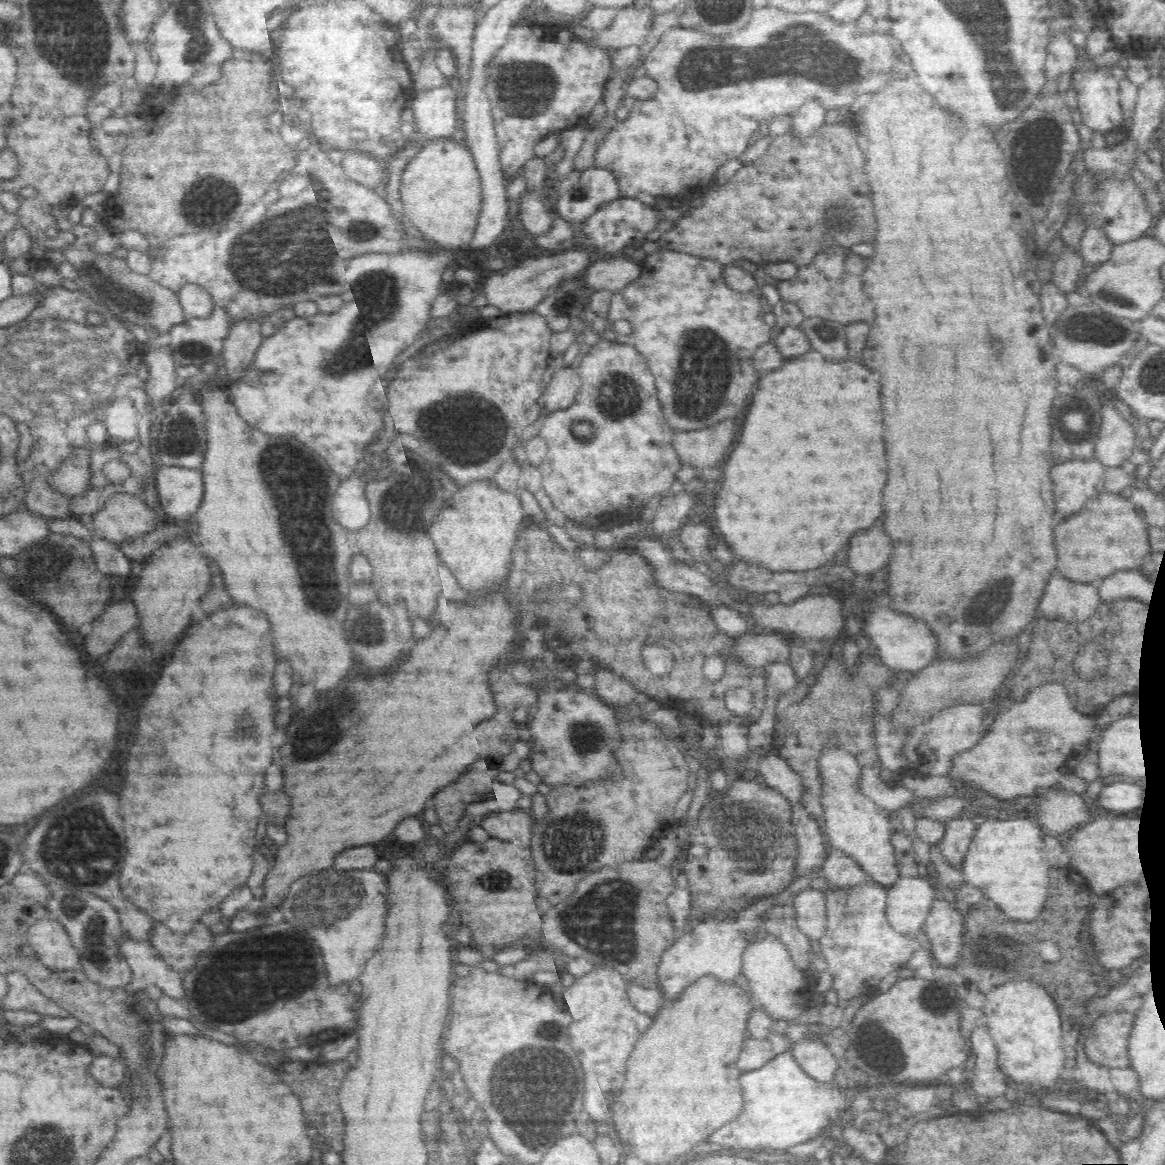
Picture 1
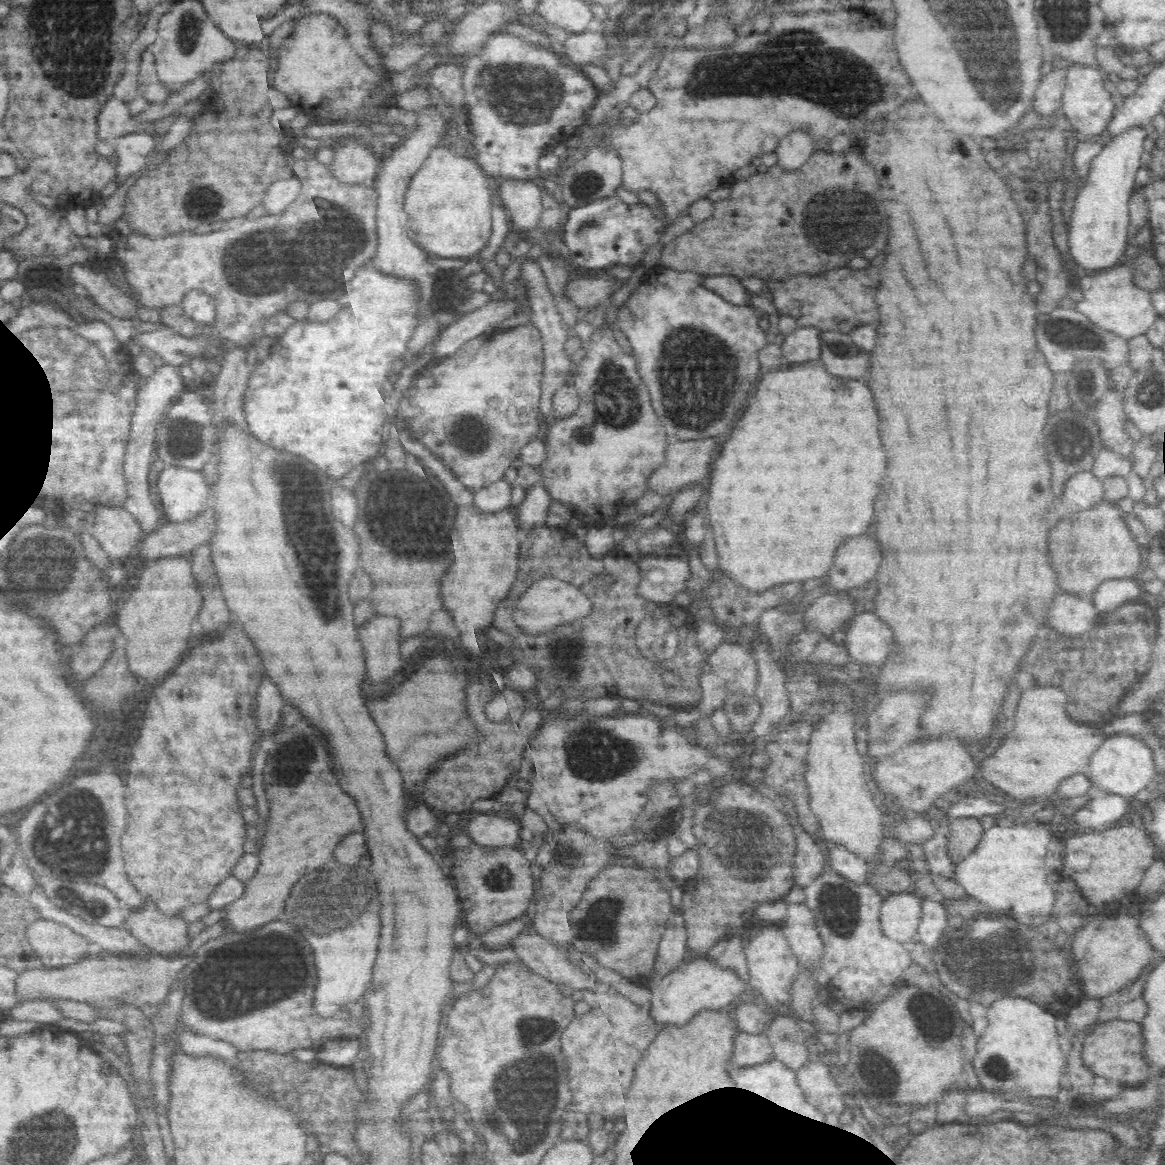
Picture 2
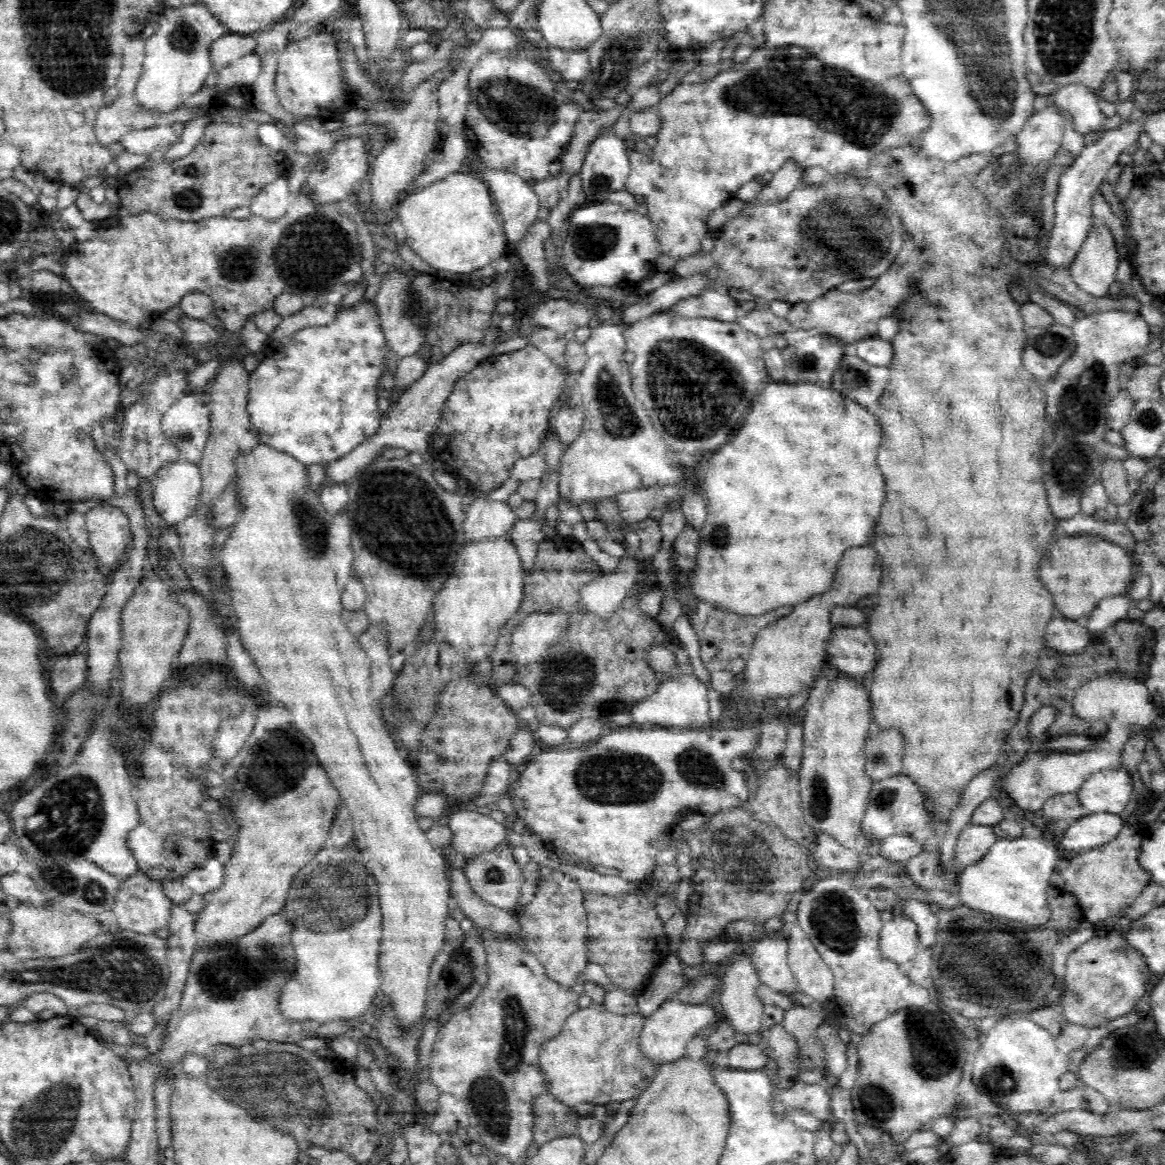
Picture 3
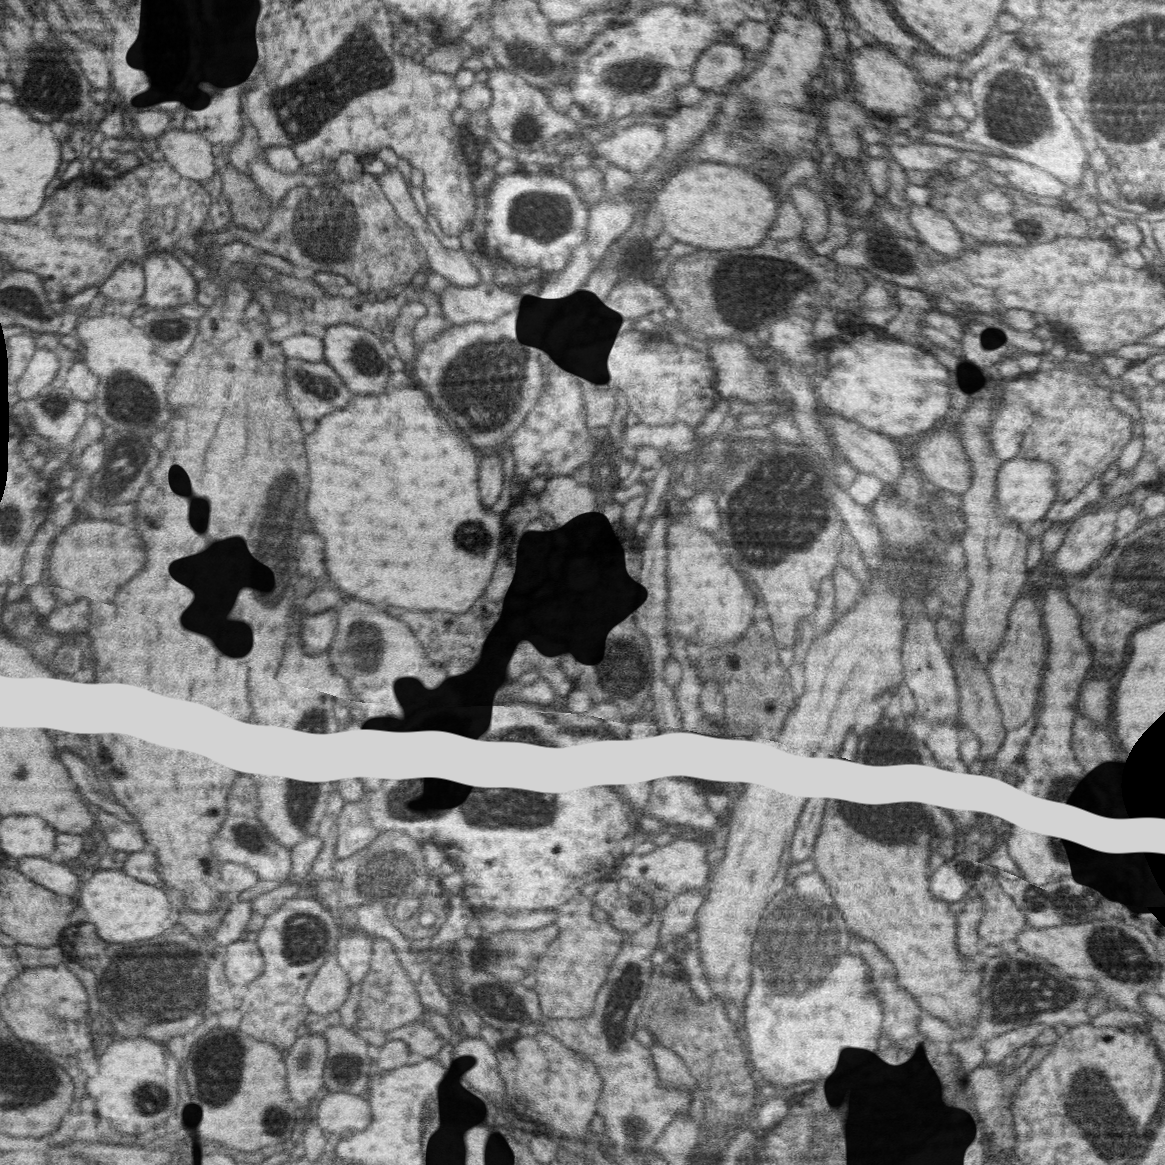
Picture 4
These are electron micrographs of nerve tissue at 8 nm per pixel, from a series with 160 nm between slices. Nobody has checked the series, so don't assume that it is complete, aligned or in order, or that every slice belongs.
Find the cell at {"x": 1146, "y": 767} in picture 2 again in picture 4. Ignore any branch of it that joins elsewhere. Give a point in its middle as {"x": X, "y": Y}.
{"x": 21, "y": 835}

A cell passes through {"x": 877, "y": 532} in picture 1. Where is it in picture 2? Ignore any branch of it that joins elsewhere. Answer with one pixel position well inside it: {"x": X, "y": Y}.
{"x": 857, "y": 562}

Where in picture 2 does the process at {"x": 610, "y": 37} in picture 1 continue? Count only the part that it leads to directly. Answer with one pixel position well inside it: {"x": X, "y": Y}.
{"x": 590, "y": 48}

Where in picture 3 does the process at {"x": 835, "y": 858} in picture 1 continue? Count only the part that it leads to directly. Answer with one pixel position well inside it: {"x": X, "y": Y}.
{"x": 829, "y": 854}

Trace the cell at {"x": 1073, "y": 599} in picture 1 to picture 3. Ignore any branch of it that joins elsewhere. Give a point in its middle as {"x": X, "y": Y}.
{"x": 1066, "y": 636}

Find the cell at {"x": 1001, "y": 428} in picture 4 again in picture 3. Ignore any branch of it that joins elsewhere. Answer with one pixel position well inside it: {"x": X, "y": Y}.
{"x": 186, "y": 426}

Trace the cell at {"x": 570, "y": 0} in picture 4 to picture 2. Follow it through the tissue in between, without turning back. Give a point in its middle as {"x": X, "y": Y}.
{"x": 562, "y": 8}

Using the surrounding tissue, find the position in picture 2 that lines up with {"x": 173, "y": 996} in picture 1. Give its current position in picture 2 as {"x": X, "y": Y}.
{"x": 172, "y": 992}

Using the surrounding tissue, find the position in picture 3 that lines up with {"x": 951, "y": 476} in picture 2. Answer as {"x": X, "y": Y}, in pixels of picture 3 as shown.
{"x": 955, "y": 487}

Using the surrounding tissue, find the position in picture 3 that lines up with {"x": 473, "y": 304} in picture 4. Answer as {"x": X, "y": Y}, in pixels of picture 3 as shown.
{"x": 684, "y": 317}

